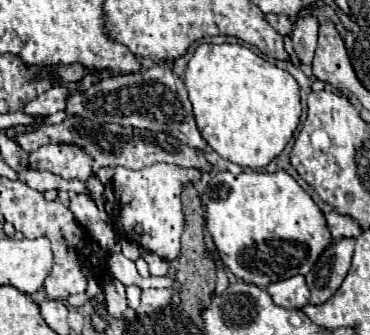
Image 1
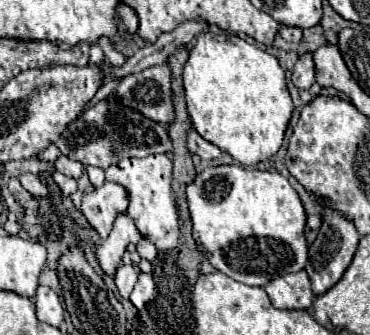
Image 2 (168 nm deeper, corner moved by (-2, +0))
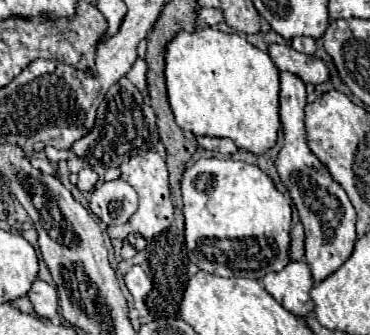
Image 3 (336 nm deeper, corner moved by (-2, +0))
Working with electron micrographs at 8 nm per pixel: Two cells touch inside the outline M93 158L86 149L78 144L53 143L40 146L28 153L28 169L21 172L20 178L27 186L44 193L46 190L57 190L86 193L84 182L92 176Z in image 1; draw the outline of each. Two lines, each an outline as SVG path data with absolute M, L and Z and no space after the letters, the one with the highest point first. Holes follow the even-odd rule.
M46 144L28 153L28 169L51 172L63 180L86 182L92 167L93 158L78 144Z
M25 169L20 174L21 180L25 181L27 186L44 193L46 190L57 190L66 192L75 192L76 194L86 193L86 187L80 180L63 180L57 175L47 171L37 171Z

